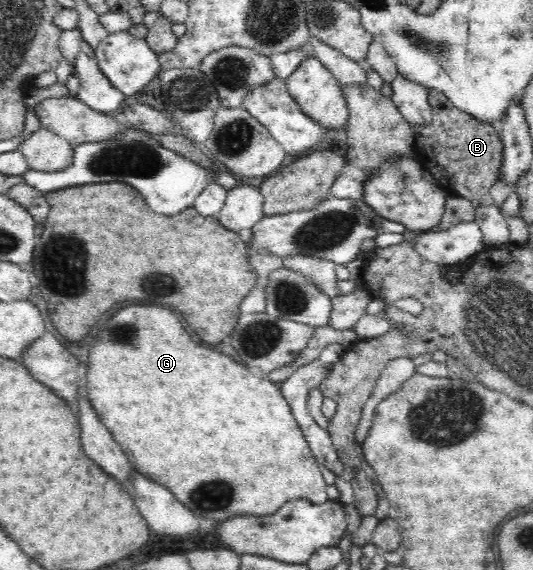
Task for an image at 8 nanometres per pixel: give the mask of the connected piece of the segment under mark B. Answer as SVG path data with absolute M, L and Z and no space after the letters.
M428 89L428 99L432 108L431 124L413 128L418 158L447 194L470 200L476 209L493 205L489 190L498 180L504 151L497 130L492 124L459 110L437 89Z

